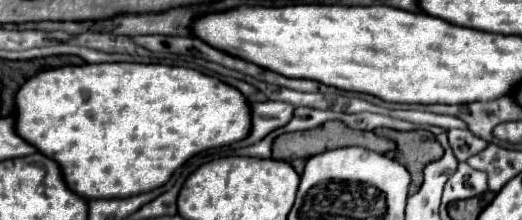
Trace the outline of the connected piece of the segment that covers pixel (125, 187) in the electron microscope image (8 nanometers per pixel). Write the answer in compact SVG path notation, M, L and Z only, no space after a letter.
M98 63L98 65L68 65L68 67L58 67L58 69L48 69L42 71L38 75L34 75L32 79L28 79L18 95L16 95L16 107L18 107L18 115L16 115L16 131L20 133L22 139L26 139L30 145L34 145L40 153L44 153L46 157L54 159L64 175L66 185L80 197L84 199L98 199L98 197L130 197L130 195L138 195L138 193L146 193L152 189L162 187L172 173L182 167L190 157L206 151L206 149L214 149L214 147L224 147L236 141L242 141L242 137L246 137L246 131L250 131L250 103L248 99L232 85L226 85L224 81L216 79L216 77L208 77L196 69L188 69L188 67L170 67L170 65L160 65L160 63Z

